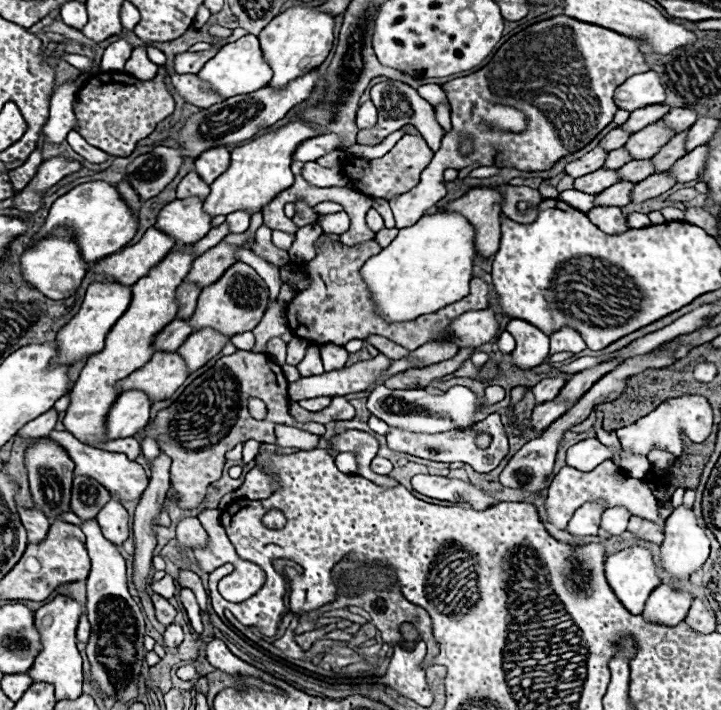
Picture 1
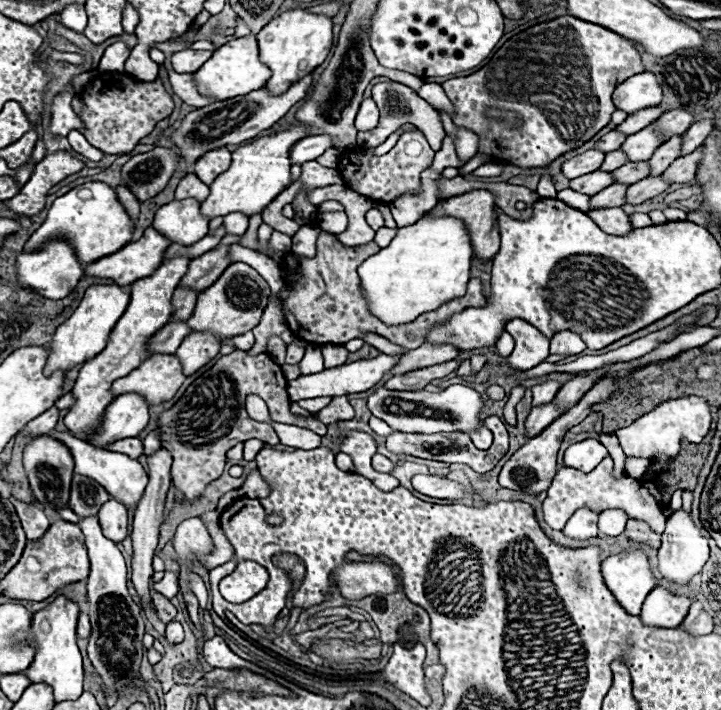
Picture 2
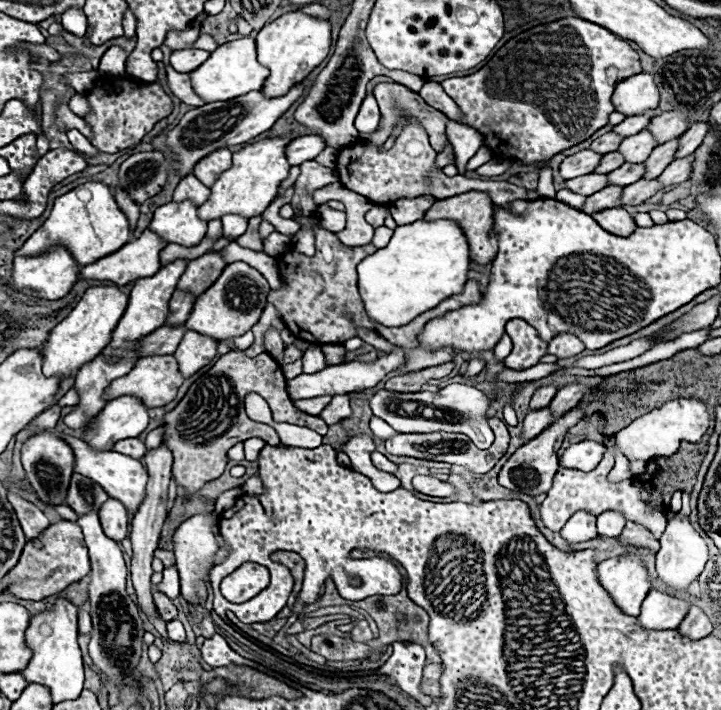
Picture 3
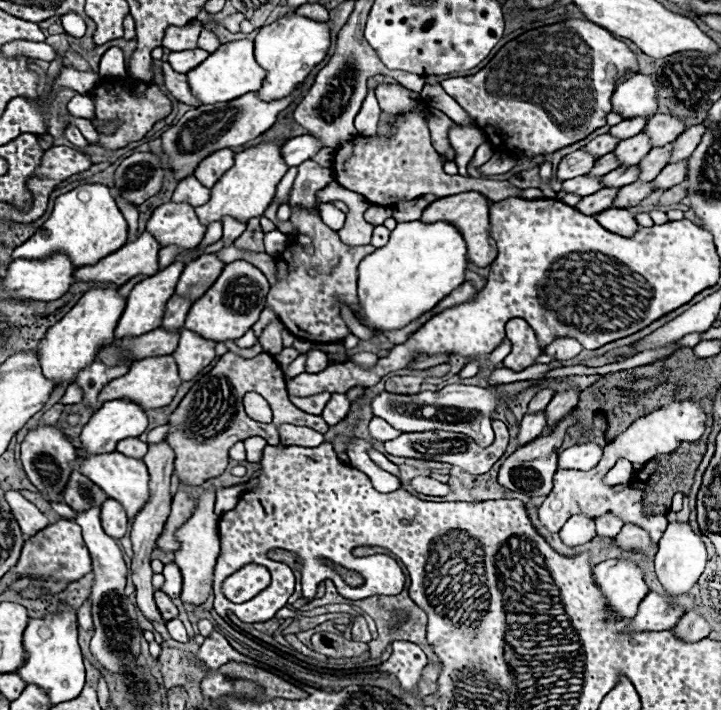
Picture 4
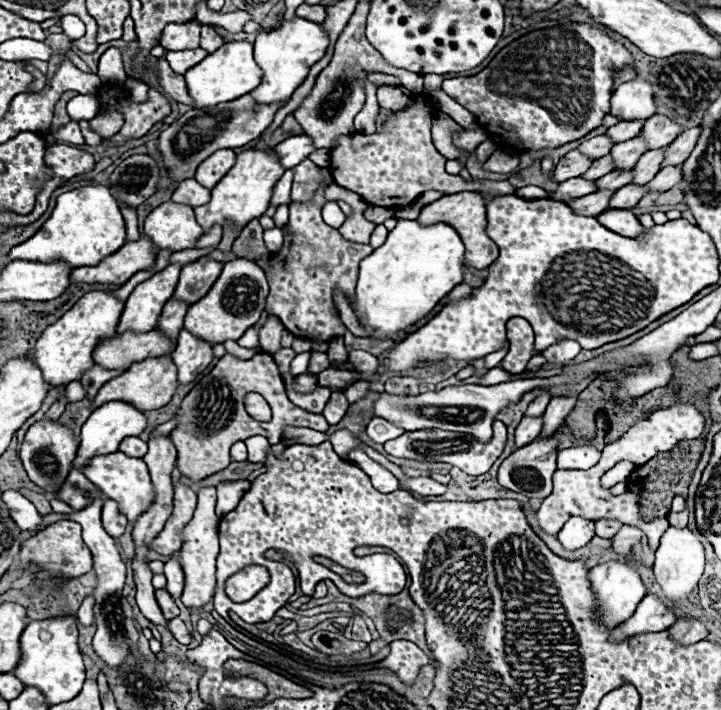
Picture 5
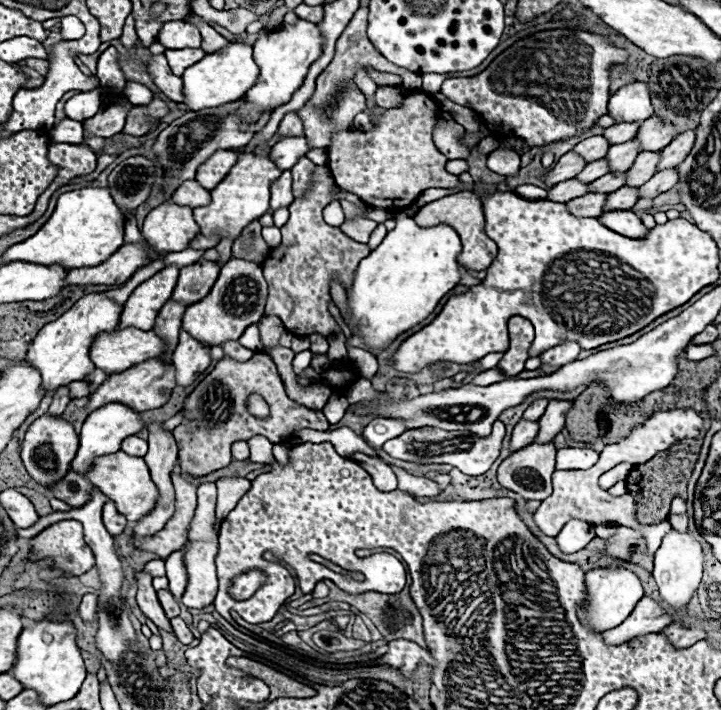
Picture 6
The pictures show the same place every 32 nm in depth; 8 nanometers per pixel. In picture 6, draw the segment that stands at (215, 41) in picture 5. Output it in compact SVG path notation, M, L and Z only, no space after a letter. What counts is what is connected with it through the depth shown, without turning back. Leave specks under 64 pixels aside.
M194 12L186 18L186 22L198 26L198 30L202 32L202 50L206 50L206 54L214 54L214 50L218 50L218 48L230 44L224 36L220 36L210 24L206 24L204 20L200 20Z

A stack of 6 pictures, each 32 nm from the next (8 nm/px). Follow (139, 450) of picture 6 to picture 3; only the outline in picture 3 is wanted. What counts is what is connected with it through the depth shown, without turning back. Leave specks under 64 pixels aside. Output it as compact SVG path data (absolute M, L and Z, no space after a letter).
M126 438L122 442L116 442L114 450L126 456L132 456L132 458L142 458L146 454L146 444L140 442L138 438Z

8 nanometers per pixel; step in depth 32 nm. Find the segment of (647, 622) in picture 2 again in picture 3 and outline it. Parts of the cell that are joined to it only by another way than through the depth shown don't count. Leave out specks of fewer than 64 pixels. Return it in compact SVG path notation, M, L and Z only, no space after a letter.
M650 590L640 606L640 614L636 616L636 620L638 626L644 626L646 630L674 630L686 616L686 612L686 602L670 594Z

